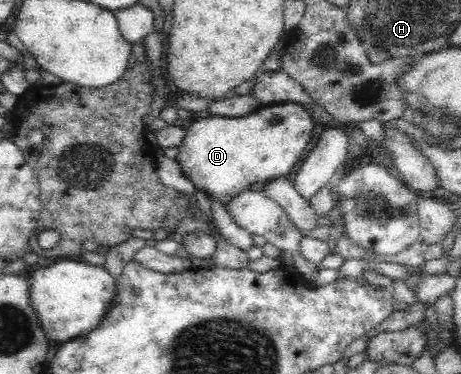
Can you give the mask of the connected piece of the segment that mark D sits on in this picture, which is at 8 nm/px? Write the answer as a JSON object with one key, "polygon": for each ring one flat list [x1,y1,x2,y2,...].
{"polygon":[[296,102,265,105,247,116,201,118,187,128,175,159,196,190,226,206,251,184,286,177,301,160,314,125,311,112]]}

